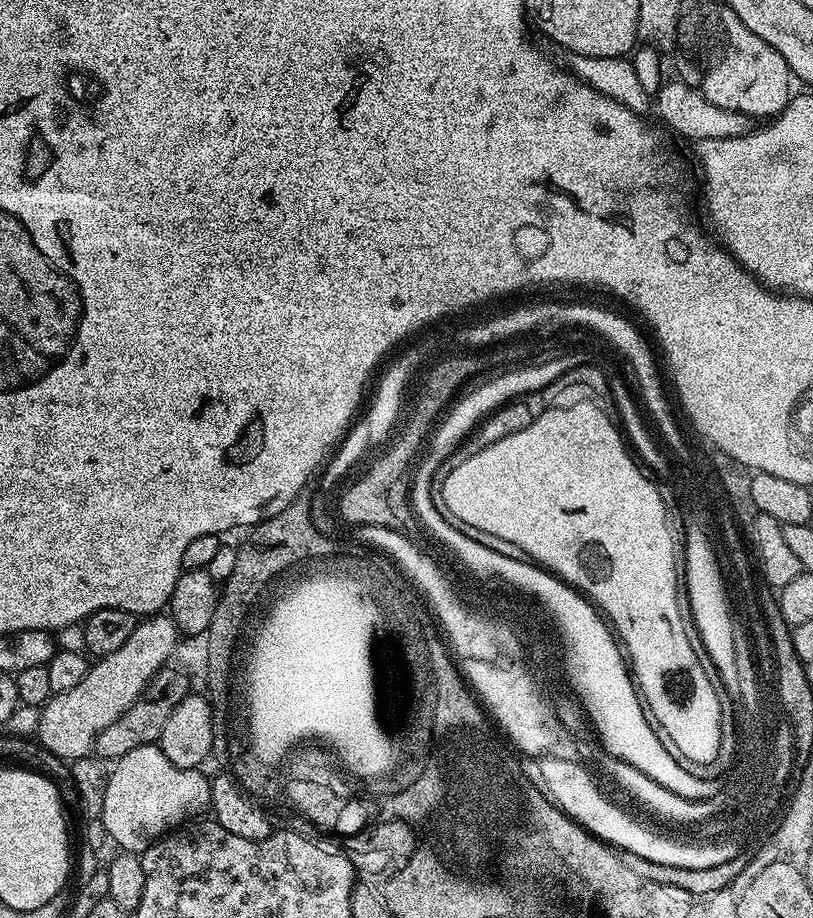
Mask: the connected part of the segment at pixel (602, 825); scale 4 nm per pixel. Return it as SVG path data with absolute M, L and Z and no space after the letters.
M541 755L538 763L541 774L539 783L549 792L551 803L566 813L571 820L577 820L587 832L597 836L605 844L610 844L621 853L645 860L648 864L656 864L657 869L681 868L682 870L710 870L710 866L722 866L722 862L730 862L735 856L741 855L741 844L723 844L723 847L697 849L683 840L671 840L644 824L639 824L628 812L619 808L615 799L609 798L601 791L601 785L576 760L558 758L556 755Z

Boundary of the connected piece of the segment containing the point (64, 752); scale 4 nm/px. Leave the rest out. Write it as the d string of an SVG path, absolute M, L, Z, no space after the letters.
M153 614L137 623L134 634L114 654L99 657L89 667L86 678L65 692L53 694L40 709L41 721L36 736L52 756L71 762L89 755L96 739L110 722L122 718L130 706L147 693L152 680L173 659L178 633L171 615Z

